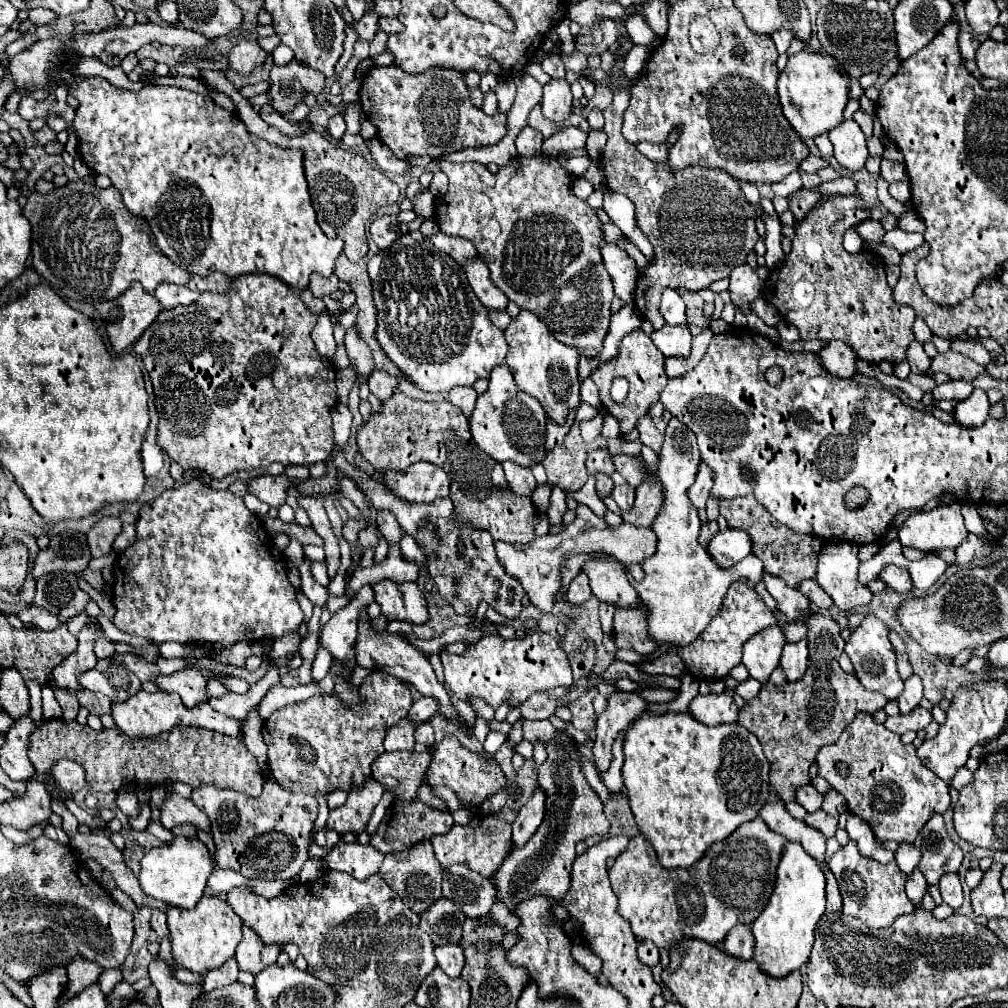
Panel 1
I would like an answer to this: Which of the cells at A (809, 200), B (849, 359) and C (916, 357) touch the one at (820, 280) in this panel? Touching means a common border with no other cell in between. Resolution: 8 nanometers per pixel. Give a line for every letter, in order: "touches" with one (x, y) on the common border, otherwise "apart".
A: touches (810, 209)
B: touches (847, 345)
C: touches (906, 350)

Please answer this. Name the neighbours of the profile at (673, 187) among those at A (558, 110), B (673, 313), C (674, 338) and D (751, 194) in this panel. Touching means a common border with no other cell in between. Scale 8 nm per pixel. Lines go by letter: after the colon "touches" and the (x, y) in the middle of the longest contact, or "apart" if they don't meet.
A: apart
B: touches (661, 300)
C: touches (660, 327)
D: touches (744, 195)

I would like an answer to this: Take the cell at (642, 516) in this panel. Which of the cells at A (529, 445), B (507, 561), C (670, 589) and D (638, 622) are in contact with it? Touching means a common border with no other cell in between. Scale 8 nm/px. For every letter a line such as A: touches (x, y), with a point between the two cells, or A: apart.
A: apart
B: touches (635, 525)
C: touches (663, 502)
D: apart

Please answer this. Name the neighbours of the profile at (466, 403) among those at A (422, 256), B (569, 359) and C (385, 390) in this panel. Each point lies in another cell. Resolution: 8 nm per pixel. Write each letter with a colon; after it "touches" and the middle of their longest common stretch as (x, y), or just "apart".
A: touches (460, 385)
B: apart
C: apart

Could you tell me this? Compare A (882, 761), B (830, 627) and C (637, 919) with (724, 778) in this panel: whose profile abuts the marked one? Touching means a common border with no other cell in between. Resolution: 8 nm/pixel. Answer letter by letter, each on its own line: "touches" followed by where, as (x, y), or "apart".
A: apart
B: touches (761, 749)
C: touches (700, 857)

